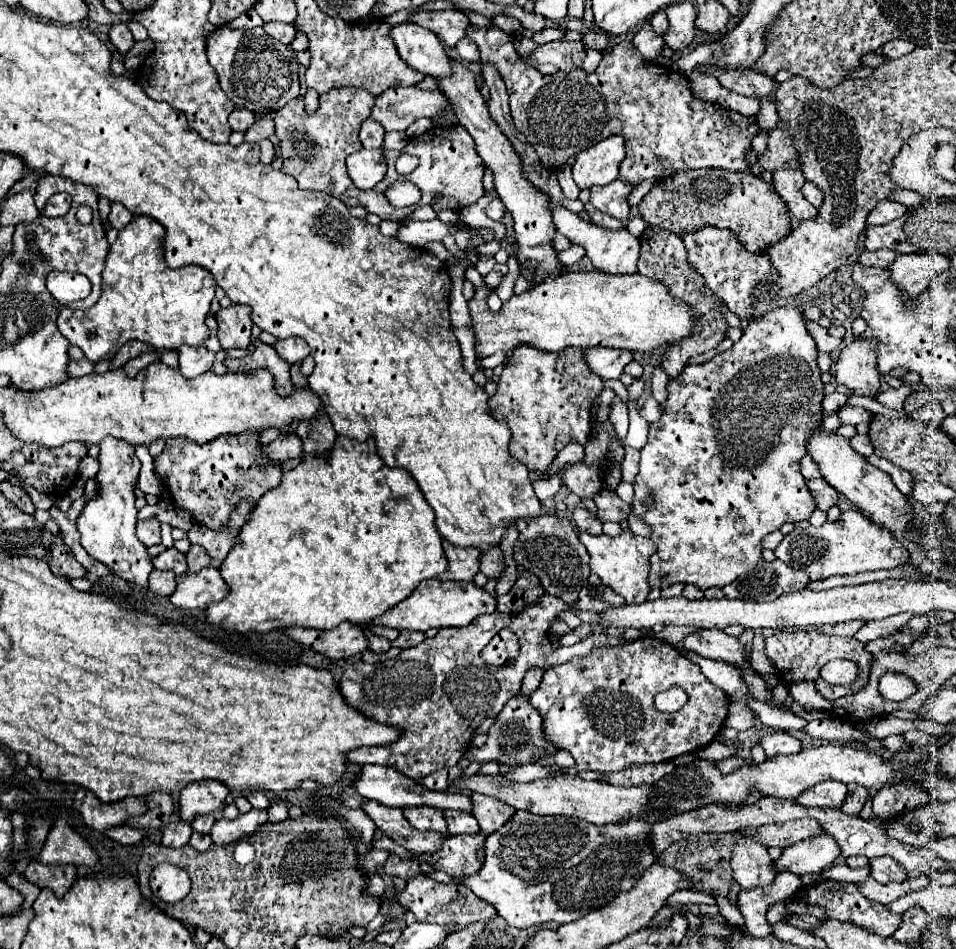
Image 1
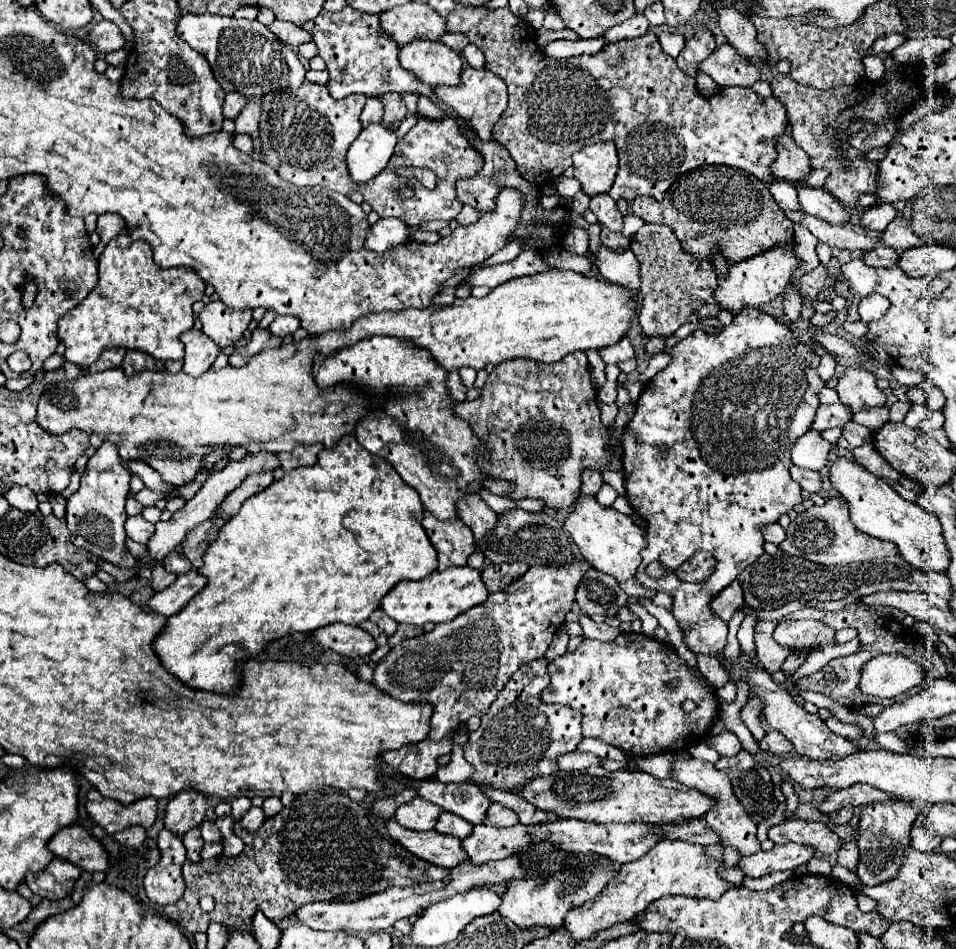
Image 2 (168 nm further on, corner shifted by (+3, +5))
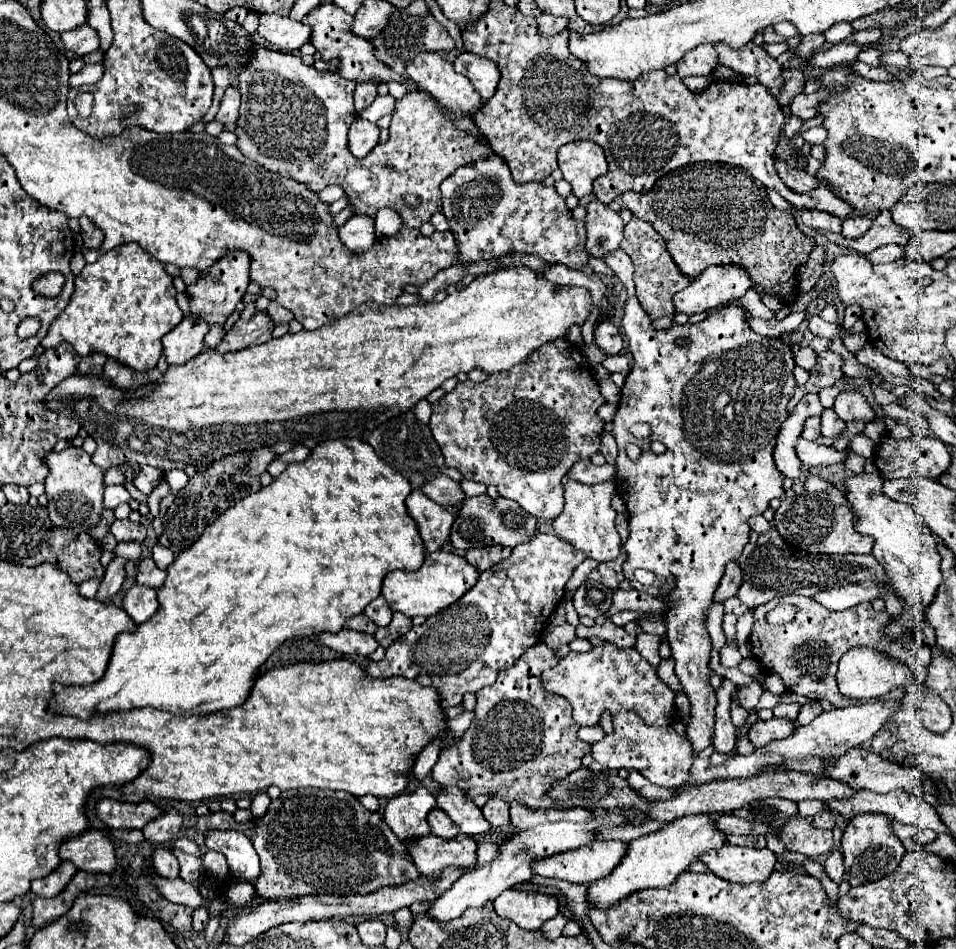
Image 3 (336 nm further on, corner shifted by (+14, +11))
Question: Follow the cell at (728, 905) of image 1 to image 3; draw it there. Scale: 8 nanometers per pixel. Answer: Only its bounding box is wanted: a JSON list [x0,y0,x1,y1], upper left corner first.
[588,814,726,908]

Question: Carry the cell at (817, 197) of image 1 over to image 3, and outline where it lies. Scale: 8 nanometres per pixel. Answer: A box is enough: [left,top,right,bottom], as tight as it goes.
[798,210,842,232]

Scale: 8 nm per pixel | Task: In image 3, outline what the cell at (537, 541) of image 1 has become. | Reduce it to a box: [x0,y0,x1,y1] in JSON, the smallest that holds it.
[450,494,538,550]

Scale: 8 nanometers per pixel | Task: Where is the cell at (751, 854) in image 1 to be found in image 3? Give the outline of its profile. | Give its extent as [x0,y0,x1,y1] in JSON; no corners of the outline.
[592,712,694,788]

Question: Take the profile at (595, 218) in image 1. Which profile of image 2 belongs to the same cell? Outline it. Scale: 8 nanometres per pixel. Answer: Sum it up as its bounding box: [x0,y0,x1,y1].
[601,226,629,250]

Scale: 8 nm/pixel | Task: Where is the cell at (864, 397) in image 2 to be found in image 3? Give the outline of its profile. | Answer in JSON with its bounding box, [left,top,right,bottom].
[834,392,876,424]

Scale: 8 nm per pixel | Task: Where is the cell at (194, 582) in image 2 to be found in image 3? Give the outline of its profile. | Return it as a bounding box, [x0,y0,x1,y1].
[122,584,158,622]

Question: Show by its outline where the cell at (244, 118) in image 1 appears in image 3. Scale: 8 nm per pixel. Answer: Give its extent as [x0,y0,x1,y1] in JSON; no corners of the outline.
[202,68,230,124]

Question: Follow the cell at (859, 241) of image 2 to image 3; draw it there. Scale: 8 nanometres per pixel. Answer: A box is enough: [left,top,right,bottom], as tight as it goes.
[822,210,912,254]

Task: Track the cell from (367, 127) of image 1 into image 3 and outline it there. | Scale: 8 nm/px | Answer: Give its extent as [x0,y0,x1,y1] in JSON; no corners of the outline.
[354,84,378,112]

